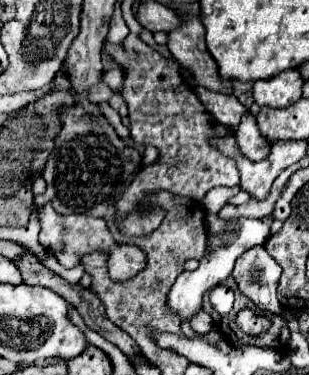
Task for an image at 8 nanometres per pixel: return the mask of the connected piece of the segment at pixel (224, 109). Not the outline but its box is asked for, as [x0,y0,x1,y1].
[195,86,245,128]

